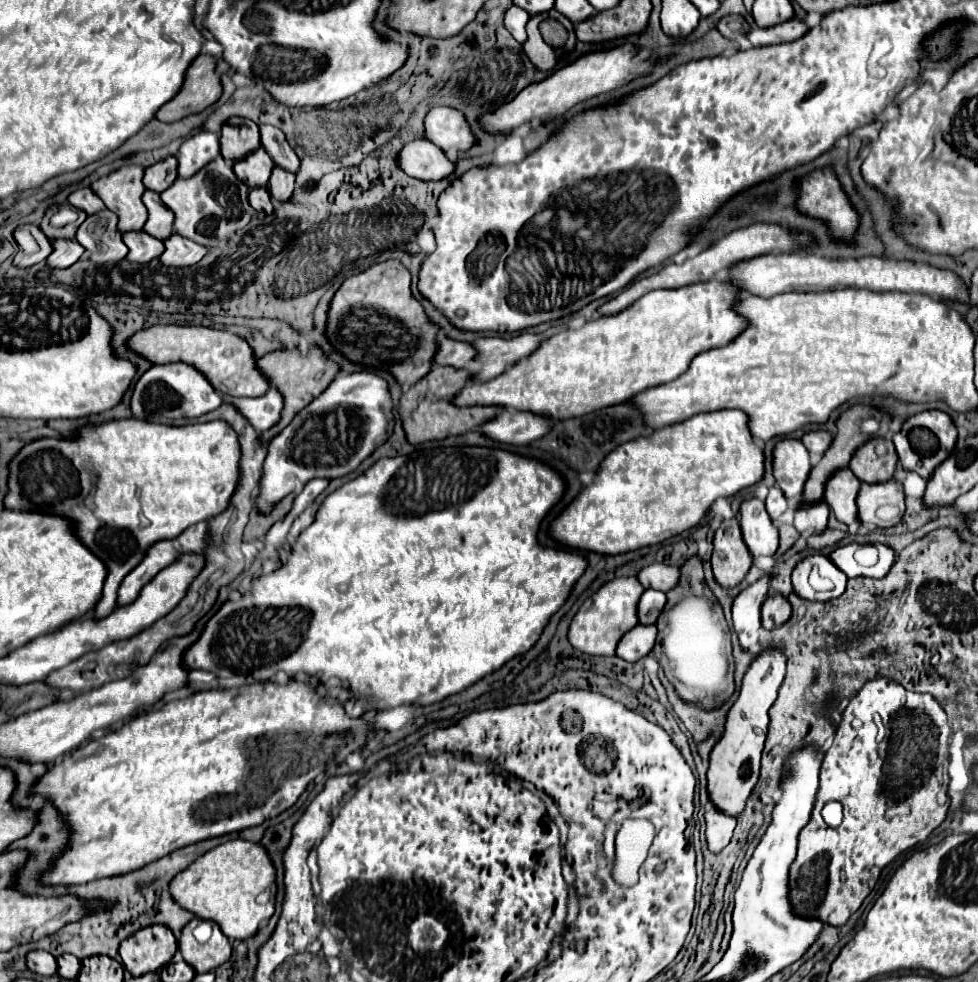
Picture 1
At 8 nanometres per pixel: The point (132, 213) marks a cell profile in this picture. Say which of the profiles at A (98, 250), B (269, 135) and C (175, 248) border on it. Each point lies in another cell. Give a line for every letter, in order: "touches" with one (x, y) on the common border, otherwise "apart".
A: touches (117, 218)
B: apart
C: apart

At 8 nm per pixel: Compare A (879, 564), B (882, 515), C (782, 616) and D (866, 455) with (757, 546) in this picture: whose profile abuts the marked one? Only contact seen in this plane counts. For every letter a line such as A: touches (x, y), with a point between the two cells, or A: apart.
A: apart
B: apart
C: apart
D: apart

